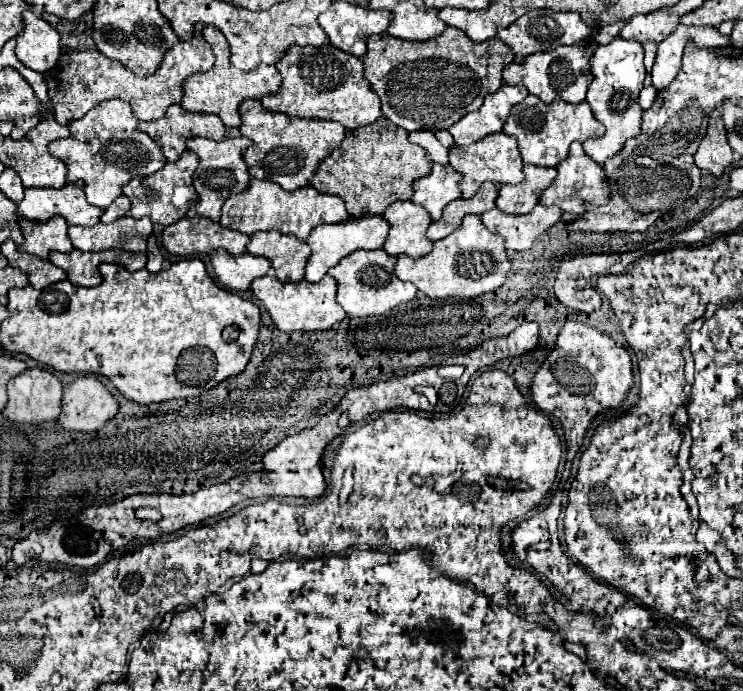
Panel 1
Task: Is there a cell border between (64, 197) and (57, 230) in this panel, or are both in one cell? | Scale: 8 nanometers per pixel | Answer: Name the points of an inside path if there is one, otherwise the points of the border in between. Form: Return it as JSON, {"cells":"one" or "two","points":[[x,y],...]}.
{"cells":"two","points":[[21,220],[27,219],[28,221],[47,222],[47,220],[53,219],[53,216],[60,216],[67,221],[68,225]]}

